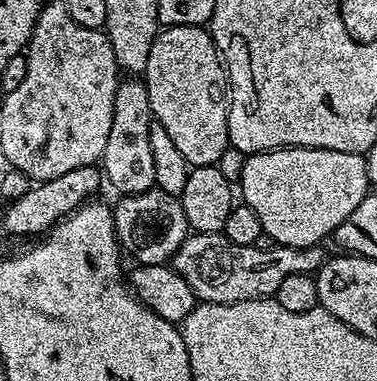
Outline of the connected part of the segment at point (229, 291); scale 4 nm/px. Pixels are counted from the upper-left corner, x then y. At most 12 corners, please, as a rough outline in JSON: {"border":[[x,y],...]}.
{"border":[[189,233],[170,265],[197,300],[258,301],[312,275],[323,246]]}

